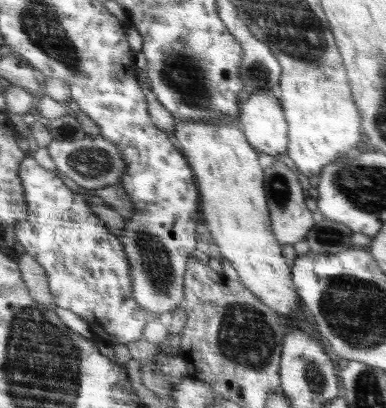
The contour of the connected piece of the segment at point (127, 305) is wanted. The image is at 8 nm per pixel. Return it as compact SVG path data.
M33 156L25 157L24 160L20 161L18 176L20 176L22 186L24 186L24 200L26 200L26 206L28 206L28 219L16 225L17 238L24 246L26 255L34 257L36 262L40 262L40 265L46 270L46 274L48 274L48 286L50 286L50 293L54 298L55 305L64 309L69 309L70 311L77 313L78 316L85 318L85 320L89 322L89 326L92 328L93 335L96 339L103 341L103 343L108 346L117 343L126 344L127 342L133 342L142 338L143 329L148 321L148 312L134 300L134 294L132 294L132 278L130 278L130 262L128 262L126 253L123 251L124 246L122 246L122 242L118 240L118 235L111 232L109 228L106 227L106 224L94 214L92 208L88 206L88 202L86 202L84 195L74 193L72 189L64 184L64 181L56 174L56 172L54 172L54 170L51 171L40 166L40 164L34 160Z

